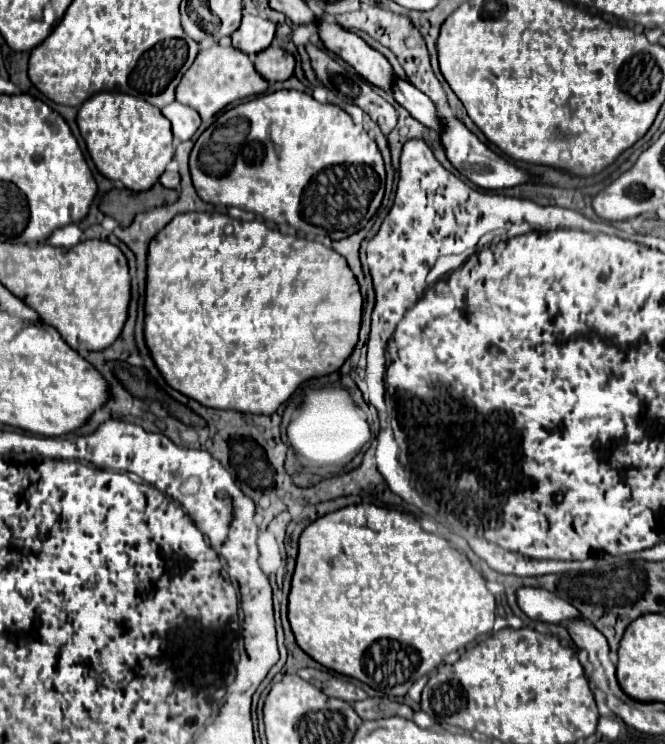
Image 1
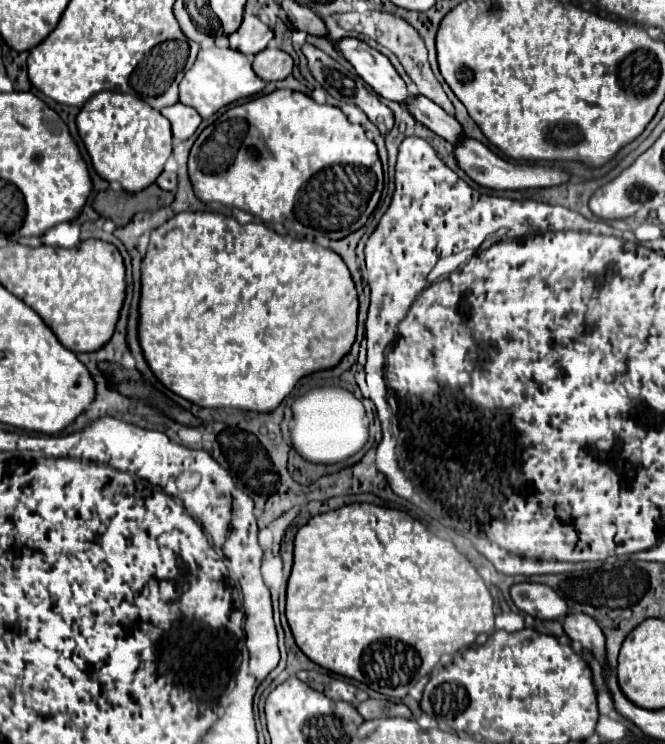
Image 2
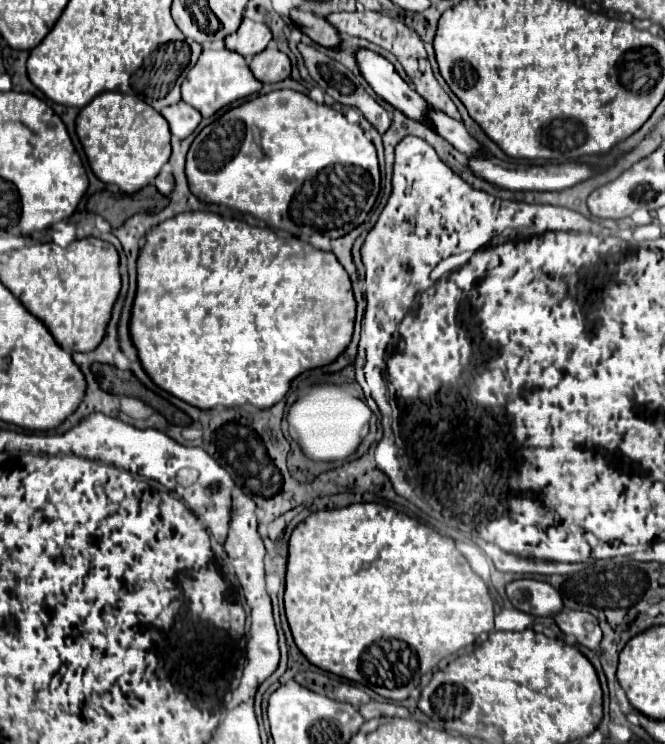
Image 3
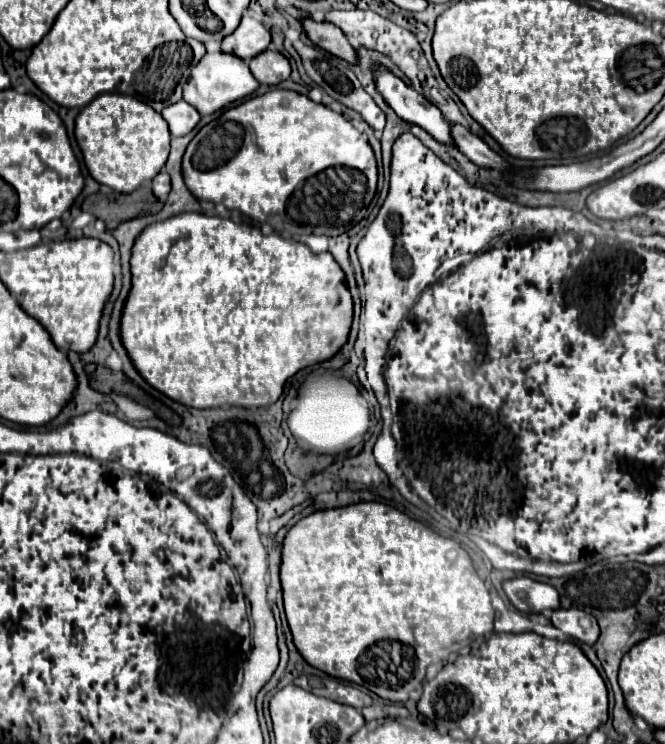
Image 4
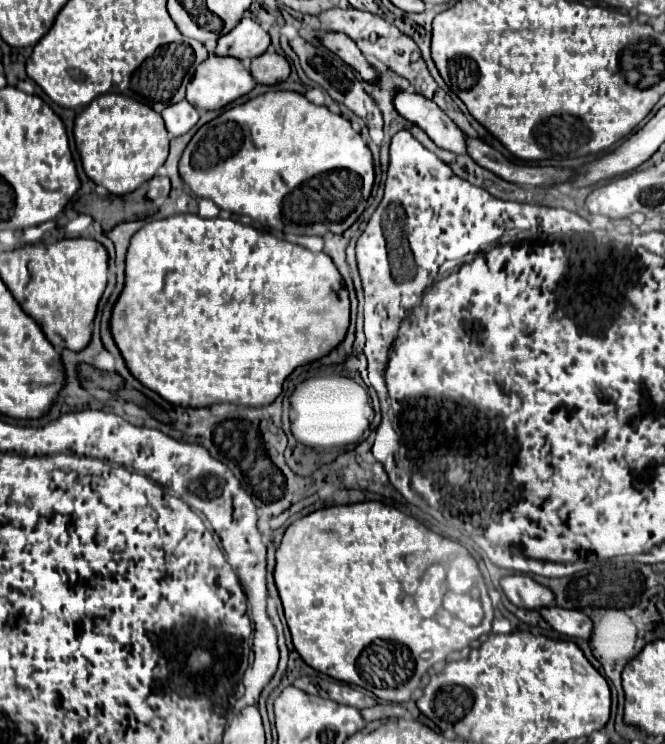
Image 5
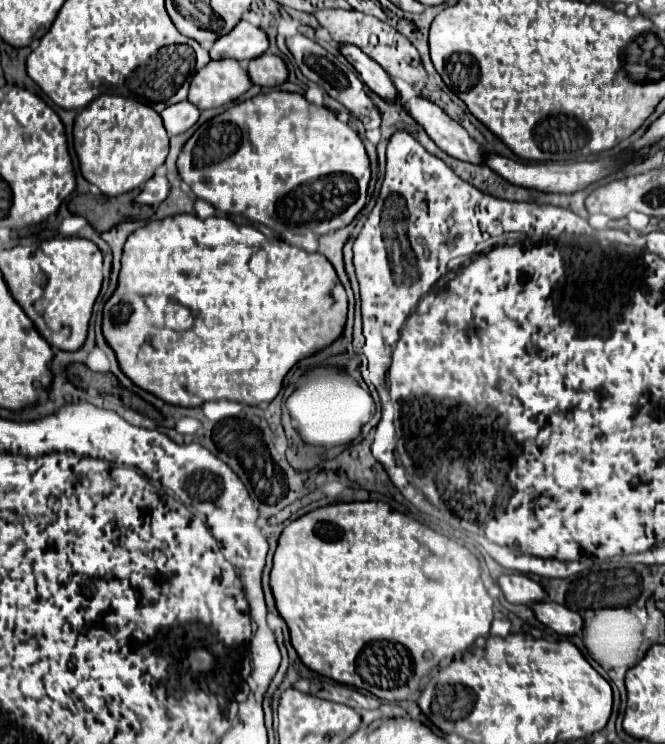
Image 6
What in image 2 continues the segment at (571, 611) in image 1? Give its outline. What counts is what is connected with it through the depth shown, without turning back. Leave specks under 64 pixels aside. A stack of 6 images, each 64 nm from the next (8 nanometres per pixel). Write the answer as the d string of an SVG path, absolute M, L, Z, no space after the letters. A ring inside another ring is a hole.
M514 584L510 588L510 596L524 614L540 620L562 620L570 614L568 604L550 586L544 584Z

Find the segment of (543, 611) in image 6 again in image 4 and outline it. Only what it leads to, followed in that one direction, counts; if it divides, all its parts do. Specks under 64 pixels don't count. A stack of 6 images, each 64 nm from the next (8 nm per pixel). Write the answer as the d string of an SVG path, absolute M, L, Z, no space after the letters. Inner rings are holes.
M558 608L550 614L550 620L558 630L570 634L574 640L584 642L588 646L594 646L600 636L600 628L598 628L596 618L588 612L582 612L582 610Z

